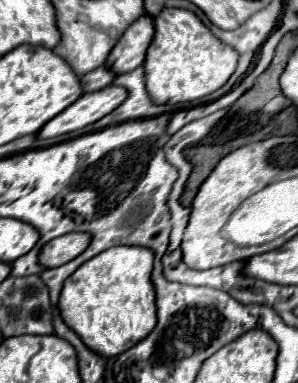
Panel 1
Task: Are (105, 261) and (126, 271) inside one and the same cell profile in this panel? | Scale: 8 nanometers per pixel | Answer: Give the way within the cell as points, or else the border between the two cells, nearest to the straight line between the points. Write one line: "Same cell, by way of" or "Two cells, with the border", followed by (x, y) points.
Same cell, by way of (121, 266)

